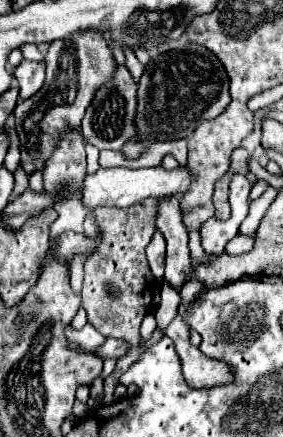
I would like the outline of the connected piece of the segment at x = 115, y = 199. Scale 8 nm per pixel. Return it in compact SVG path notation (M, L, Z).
M99 168L95 174L85 176L83 180L83 204L89 210L95 210L97 206L115 206L115 208L129 208L135 202L141 202L143 198L155 196L183 196L187 192L187 186L191 184L191 172L189 168L175 168L175 170L163 170L157 168Z

